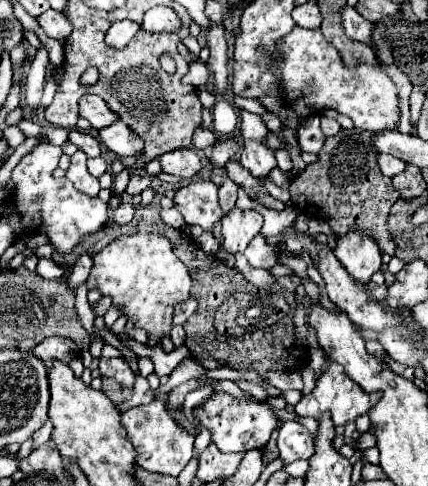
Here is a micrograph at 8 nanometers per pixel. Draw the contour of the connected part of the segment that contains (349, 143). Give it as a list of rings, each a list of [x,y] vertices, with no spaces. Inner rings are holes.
[[[341,129],[337,137],[329,137],[319,153],[319,161],[307,165],[289,187],[291,201],[303,215],[319,221],[327,221],[337,235],[347,233],[351,225],[365,227],[375,237],[381,251],[387,255],[395,253],[393,237],[387,231],[387,217],[391,205],[399,199],[389,177],[379,171],[377,151],[371,143],[371,131]]]

